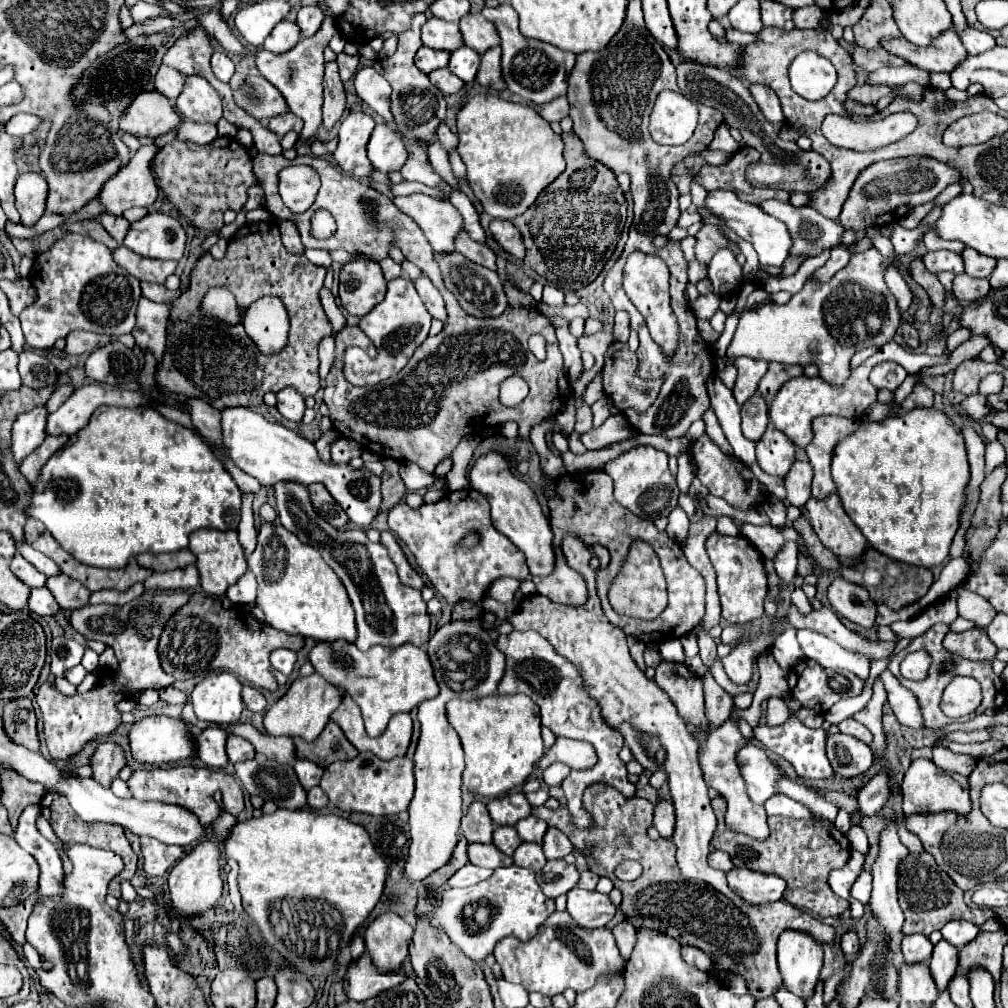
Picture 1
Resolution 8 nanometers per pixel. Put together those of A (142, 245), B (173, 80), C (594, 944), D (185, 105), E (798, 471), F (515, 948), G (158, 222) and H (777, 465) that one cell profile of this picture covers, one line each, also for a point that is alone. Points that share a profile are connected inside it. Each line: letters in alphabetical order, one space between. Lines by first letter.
A G
B
C F
D
E
H

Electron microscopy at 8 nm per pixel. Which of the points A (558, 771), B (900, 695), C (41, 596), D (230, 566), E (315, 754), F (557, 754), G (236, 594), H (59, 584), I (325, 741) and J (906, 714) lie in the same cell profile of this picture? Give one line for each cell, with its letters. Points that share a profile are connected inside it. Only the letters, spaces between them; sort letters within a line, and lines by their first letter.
A
B J
C
D
E I
F
G
H

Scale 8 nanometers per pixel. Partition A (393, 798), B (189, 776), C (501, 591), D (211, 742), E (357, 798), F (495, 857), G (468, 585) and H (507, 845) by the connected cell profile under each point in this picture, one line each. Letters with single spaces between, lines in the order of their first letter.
A E
B
C
D
F
G
H

